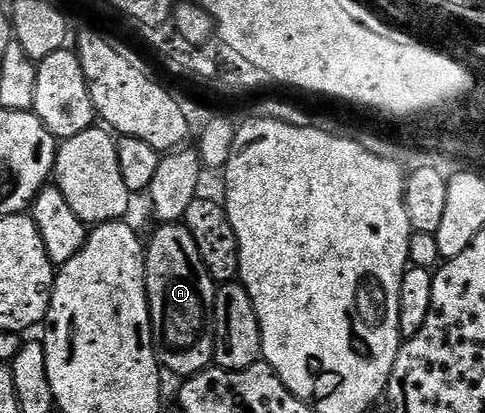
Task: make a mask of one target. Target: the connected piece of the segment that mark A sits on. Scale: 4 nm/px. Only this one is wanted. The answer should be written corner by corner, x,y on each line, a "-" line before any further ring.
160,224
155,227
152,239
147,239
144,255
144,277
148,280
148,311
152,317
152,346
156,350
156,361
165,371
180,374
181,379
200,374
213,365
214,340
216,339
217,283
212,281
202,256
198,256
198,244
183,224

